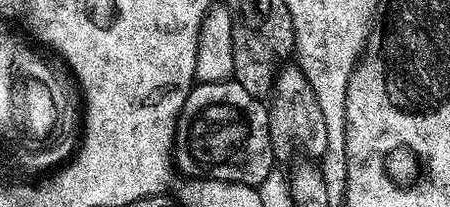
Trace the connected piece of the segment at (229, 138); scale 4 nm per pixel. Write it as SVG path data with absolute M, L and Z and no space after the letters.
M220 80L217 82L198 82L195 83L194 89L188 94L188 98L182 107L182 113L178 115L178 131L174 133L174 143L172 145L172 160L175 165L178 164L199 164L206 173L205 179L208 180L227 180L228 182L236 182L237 184L249 184L257 186L264 182L264 178L268 178L270 172L275 171L276 161L274 151L272 150L272 142L270 141L270 113L267 105L261 100L257 100L252 94L248 94L248 90L244 90L244 86L240 86L235 80Z

